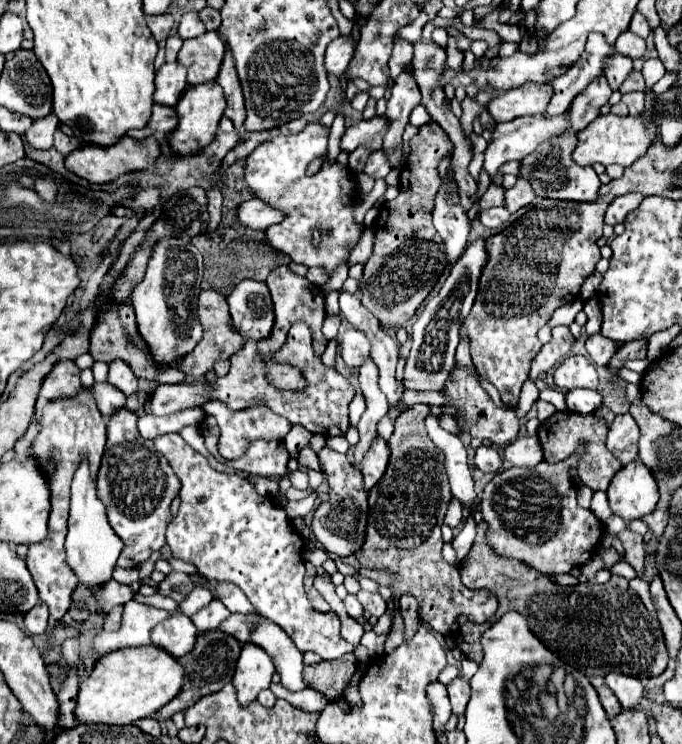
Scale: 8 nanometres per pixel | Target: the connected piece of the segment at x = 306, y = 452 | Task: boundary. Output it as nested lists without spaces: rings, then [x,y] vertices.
[[[305,447],[305,449],[299,453],[297,461],[300,466],[316,471],[321,470],[317,453],[311,451],[309,447]]]

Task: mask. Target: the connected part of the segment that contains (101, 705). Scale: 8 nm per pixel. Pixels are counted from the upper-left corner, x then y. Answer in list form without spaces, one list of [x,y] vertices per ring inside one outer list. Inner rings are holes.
[[[155,645],[127,647],[103,655],[95,661],[89,675],[79,685],[77,705],[73,709],[77,723],[131,725],[137,719],[153,717],[177,691],[181,691],[183,667],[169,653]]]

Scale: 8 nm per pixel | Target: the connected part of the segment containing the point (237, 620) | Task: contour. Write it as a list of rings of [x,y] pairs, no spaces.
[[[229,615],[217,629],[239,639],[239,643],[247,643],[249,631],[253,629],[257,615]]]

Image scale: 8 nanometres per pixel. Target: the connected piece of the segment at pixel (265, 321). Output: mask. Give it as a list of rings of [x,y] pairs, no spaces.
[[[245,279],[227,297],[233,325],[243,339],[261,341],[271,335],[275,311],[269,287],[261,281]]]

